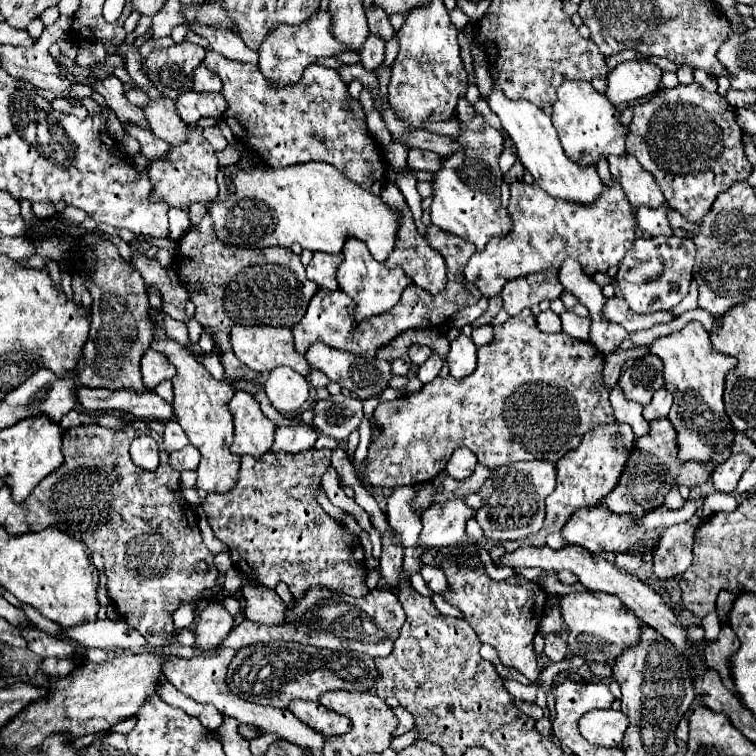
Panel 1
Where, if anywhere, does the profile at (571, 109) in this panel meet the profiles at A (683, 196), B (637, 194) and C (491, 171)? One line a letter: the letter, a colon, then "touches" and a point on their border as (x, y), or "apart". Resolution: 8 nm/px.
A: touches (624, 141)
B: touches (616, 154)
C: apart

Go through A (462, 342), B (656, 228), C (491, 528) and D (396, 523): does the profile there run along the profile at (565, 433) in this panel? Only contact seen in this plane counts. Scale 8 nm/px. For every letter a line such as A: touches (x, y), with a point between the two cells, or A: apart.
A: touches (471, 373)
B: apart
C: touches (527, 460)
D: touches (402, 486)

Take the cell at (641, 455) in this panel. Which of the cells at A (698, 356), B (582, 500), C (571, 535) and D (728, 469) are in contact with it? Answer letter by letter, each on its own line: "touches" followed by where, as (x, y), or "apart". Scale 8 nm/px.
A: touches (678, 446)
B: touches (621, 471)
C: touches (618, 514)
D: touches (716, 466)

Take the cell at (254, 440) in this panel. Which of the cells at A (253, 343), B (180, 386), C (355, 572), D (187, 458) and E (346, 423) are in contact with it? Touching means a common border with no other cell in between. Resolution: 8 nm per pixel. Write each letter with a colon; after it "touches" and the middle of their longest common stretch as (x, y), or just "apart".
A: apart
B: touches (232, 425)
C: touches (254, 456)
D: apart
E: apart

